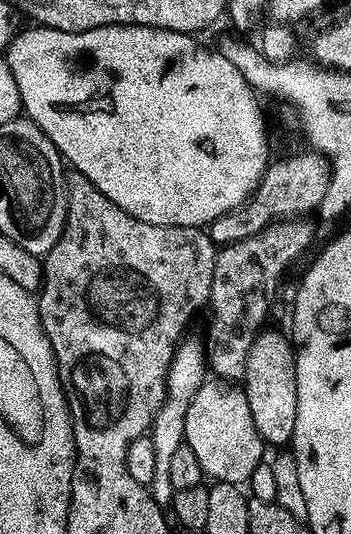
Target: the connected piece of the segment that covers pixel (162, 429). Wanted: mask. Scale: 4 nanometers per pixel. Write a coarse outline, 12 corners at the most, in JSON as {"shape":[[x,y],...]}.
{"shape":[[184,338],[173,353],[166,396],[149,436],[149,490],[172,502],[172,452],[184,442],[187,409],[208,371],[206,344]]}

